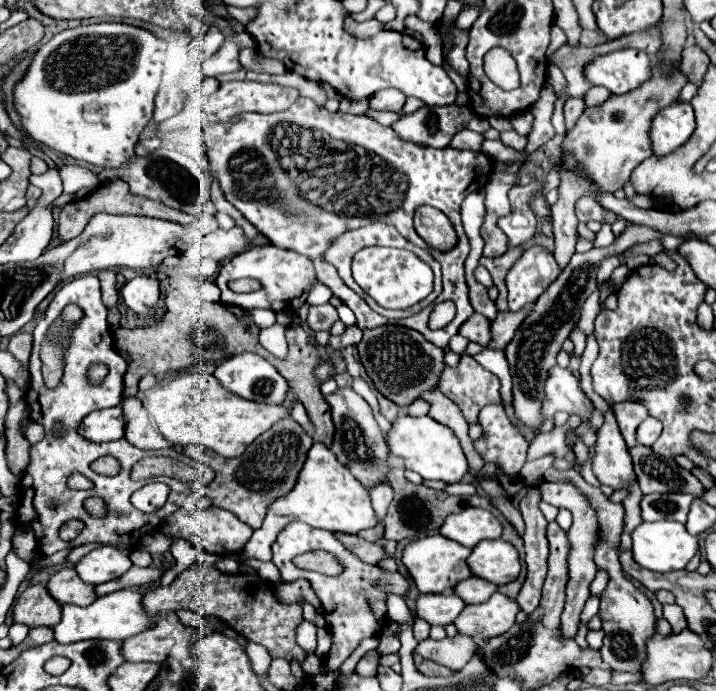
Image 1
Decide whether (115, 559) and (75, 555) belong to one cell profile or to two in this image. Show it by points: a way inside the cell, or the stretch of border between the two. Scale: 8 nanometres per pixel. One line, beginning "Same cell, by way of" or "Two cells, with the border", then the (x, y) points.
Two cells, with the border (74, 565), (83, 556), (89, 554), (91, 550), (101, 548), (104, 545)

